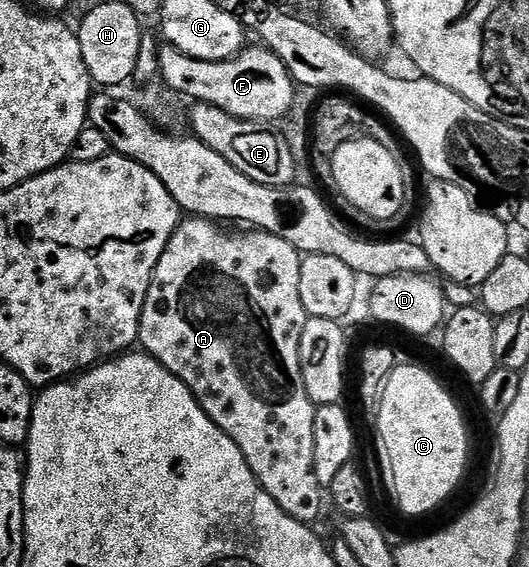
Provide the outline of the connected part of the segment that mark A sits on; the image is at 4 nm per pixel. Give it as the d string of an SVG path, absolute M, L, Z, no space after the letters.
M186 217L178 224L178 228L172 233L164 253L154 270L152 285L148 289L148 297L144 301L144 309L140 317L140 329L138 330L138 343L145 354L150 355L168 373L172 373L196 397L196 401L208 413L208 417L219 427L244 453L244 461L252 469L252 473L258 479L258 484L296 521L307 525L313 524L313 519L322 511L322 499L324 503L324 489L316 481L316 469L314 468L314 426L316 417L314 412L316 404L308 397L308 389L304 389L304 377L300 369L300 337L304 333L304 325L308 318L304 305L300 302L300 265L302 255L288 241L282 237L273 236L272 233L259 229L242 229L239 235L229 235L225 226L219 225L215 220L208 218Z

